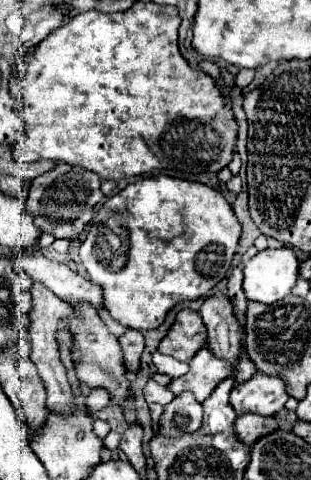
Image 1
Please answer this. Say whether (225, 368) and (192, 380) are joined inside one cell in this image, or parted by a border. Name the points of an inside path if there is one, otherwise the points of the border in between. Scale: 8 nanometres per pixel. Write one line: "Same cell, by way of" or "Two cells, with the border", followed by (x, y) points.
Same cell, by way of (199, 375)

